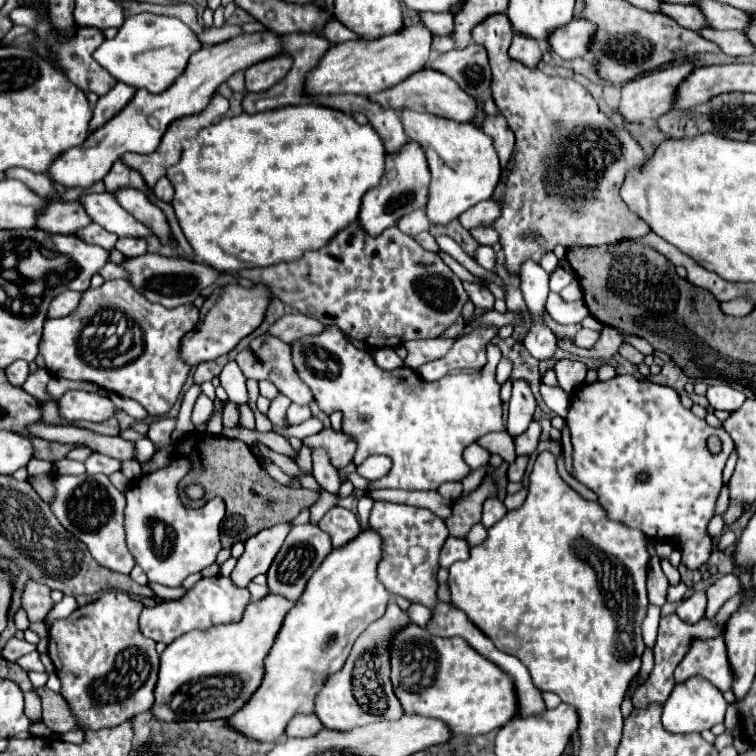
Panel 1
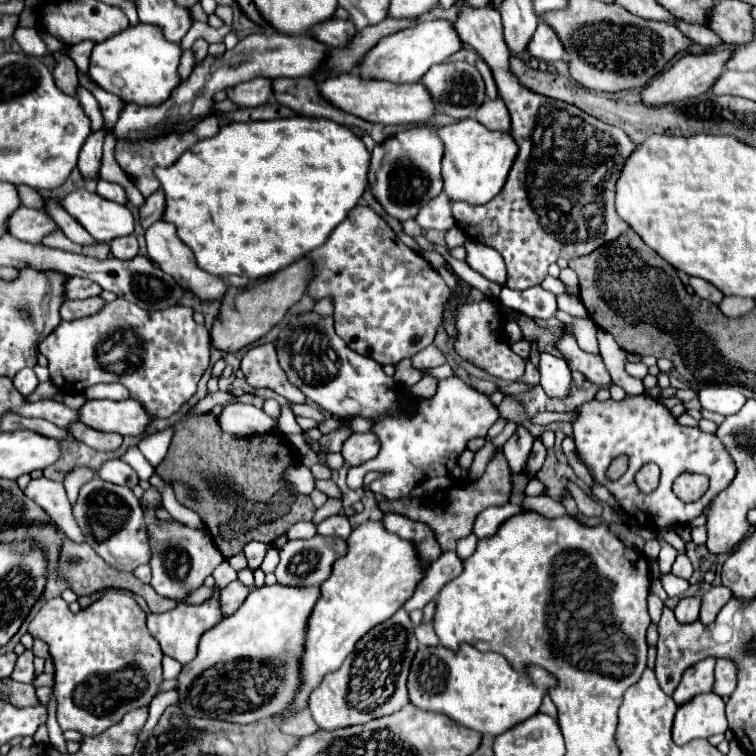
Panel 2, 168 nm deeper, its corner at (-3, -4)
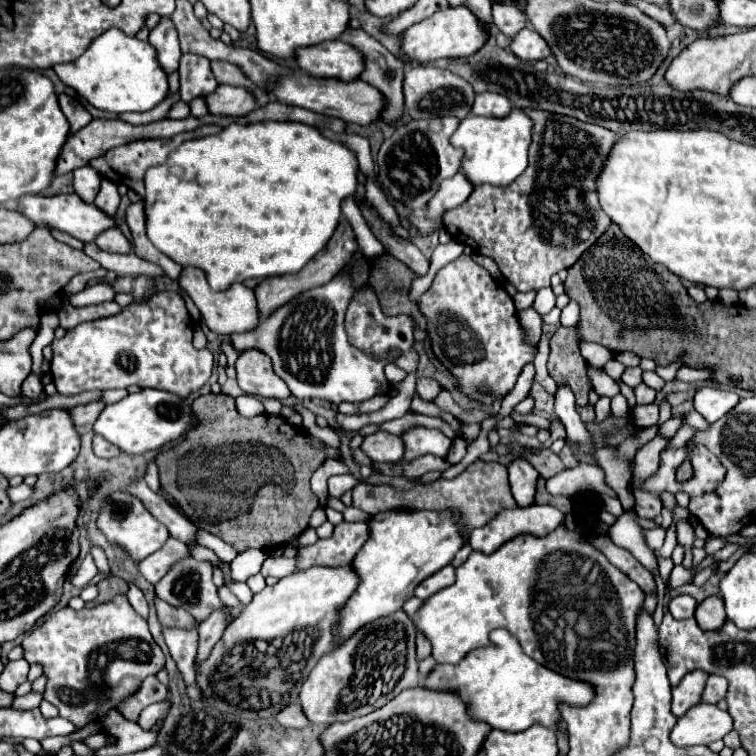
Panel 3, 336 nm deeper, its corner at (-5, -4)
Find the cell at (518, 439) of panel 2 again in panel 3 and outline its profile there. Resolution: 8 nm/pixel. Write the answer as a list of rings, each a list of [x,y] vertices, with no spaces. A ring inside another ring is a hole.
[[[517,456],[509,464],[509,482],[513,498],[519,506],[531,506],[535,498],[535,484],[537,484],[539,472],[527,462],[527,458]]]

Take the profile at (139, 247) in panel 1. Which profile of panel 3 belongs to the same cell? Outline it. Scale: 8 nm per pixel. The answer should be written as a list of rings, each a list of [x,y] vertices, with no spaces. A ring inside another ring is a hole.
[[[109,228],[109,230],[101,232],[101,236],[97,236],[95,244],[107,252],[117,252],[117,254],[131,252],[131,242],[123,236],[123,232],[119,228]]]

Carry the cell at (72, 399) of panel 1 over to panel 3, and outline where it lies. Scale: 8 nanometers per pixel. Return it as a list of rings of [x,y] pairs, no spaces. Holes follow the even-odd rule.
[[[143,388],[141,392],[127,394],[123,400],[105,406],[97,422],[93,424],[93,430],[95,434],[101,434],[105,440],[119,446],[123,452],[143,454],[147,450],[161,448],[169,440],[179,438],[193,424],[195,424],[195,418],[187,400],[177,400],[177,396],[169,392]]]

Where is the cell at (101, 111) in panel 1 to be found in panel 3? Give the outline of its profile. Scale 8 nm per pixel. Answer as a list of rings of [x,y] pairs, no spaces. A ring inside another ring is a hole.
[[[81,166],[77,170],[73,170],[73,186],[75,186],[75,192],[85,200],[85,202],[93,202],[99,186],[101,186],[101,174],[91,168],[91,166]]]

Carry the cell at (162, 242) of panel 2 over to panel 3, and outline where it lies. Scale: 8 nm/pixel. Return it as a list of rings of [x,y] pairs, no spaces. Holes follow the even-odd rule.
[[[185,266],[177,282],[179,282],[181,290],[185,290],[193,298],[193,302],[199,308],[199,312],[201,312],[205,324],[209,326],[209,330],[213,330],[217,334],[235,334],[235,332],[253,330],[253,326],[257,326],[261,322],[259,312],[257,312],[255,294],[253,294],[251,288],[245,288],[243,284],[235,282],[225,292],[215,292],[215,290],[209,288],[205,272],[197,266]]]

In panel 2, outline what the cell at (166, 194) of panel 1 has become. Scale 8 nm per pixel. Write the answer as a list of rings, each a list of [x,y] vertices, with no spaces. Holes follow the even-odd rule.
[[[157,190],[149,198],[145,198],[145,202],[139,206],[141,226],[147,230],[151,224],[155,224],[163,216],[163,210],[165,210],[165,198],[163,198],[163,192]]]

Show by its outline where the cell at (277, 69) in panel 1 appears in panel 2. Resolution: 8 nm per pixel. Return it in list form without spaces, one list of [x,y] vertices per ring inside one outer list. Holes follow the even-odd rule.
[[[253,78],[249,82],[231,86],[227,90],[227,98],[239,108],[257,108],[271,98],[271,80],[269,78]]]

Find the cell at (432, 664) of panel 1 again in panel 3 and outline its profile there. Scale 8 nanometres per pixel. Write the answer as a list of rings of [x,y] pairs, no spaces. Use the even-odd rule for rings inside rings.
[[[495,629],[489,639],[491,646],[469,652],[459,664],[437,664],[425,676],[423,688],[435,692],[457,692],[473,720],[505,732],[523,732],[535,722],[555,728],[559,720],[559,702],[573,706],[585,706],[591,702],[593,688],[589,684],[565,678],[537,664],[521,652],[521,644],[517,644],[517,638],[507,630]]]

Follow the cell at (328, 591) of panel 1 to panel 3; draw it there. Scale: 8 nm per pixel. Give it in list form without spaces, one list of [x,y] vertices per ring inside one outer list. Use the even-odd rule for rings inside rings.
[[[381,512],[371,516],[369,538],[353,558],[351,566],[359,576],[359,586],[351,598],[339,608],[339,618],[333,624],[335,646],[349,640],[365,624],[391,616],[401,610],[405,600],[413,596],[419,582],[447,566],[457,550],[465,544],[455,528],[457,516],[453,512]]]

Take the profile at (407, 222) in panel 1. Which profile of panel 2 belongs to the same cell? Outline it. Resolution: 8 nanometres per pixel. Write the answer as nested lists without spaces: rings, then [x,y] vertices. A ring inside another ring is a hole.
[[[439,194],[435,200],[431,200],[419,214],[417,224],[421,228],[433,228],[433,230],[449,230],[455,226],[455,220],[451,216],[451,200],[447,200],[447,194]]]

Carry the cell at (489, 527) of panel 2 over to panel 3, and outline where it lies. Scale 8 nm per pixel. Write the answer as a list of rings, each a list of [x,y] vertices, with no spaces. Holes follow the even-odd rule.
[[[517,506],[501,510],[485,526],[475,528],[469,536],[473,550],[491,554],[507,540],[519,534],[547,536],[563,522],[563,514],[553,506]]]

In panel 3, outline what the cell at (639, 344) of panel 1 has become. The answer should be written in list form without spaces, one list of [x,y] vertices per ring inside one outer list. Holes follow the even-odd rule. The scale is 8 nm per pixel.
[[[682,366],[676,373],[676,379],[691,383],[696,381],[706,381],[712,376],[711,370],[697,370],[689,368],[687,366]]]

